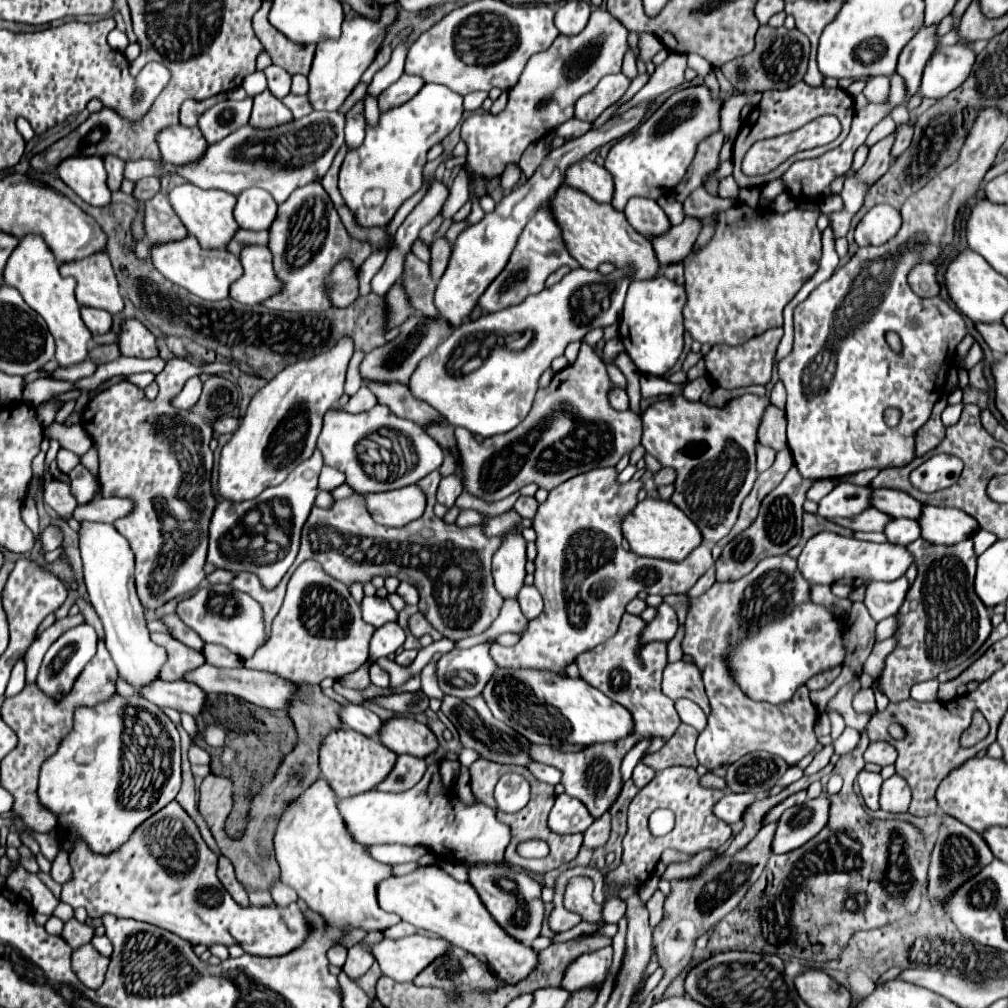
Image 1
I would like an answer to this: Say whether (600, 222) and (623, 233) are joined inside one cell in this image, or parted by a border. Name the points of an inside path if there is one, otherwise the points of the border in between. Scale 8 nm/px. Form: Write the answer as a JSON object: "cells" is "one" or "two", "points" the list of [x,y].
{"cells":"one","points":[[610,229]]}

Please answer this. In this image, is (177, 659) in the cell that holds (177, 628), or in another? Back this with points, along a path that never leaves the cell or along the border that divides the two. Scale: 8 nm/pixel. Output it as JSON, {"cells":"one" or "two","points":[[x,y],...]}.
{"cells":"two","points":[[170,634],[172,637],[175,637],[178,641],[184,643],[184,645],[188,644],[188,647],[192,647],[192,649],[202,650]]}

